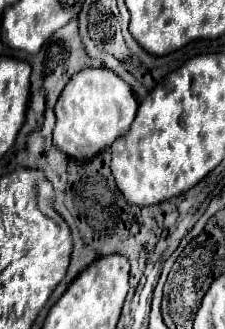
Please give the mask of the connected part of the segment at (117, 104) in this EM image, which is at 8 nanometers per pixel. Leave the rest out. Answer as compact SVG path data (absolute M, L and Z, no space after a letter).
M87 68L69 80L55 104L57 124L53 130L55 146L75 160L89 160L111 146L121 134L127 134L137 116L139 102L131 86L107 68Z

